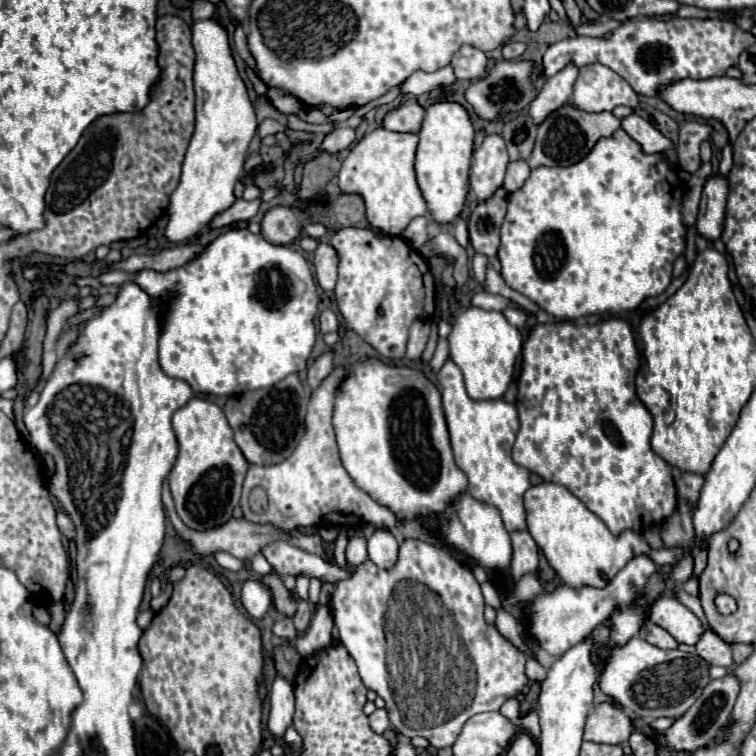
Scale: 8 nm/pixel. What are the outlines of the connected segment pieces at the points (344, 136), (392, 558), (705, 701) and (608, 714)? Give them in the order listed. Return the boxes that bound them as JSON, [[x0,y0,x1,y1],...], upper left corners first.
[[320,128,356,154],[368,530,398,568],[666,674,740,750],[584,702,636,746]]

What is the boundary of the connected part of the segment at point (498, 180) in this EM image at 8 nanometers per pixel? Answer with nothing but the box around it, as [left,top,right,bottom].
[470,134,508,202]

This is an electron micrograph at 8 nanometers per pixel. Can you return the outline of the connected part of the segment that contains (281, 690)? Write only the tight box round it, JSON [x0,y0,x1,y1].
[268,676,294,736]

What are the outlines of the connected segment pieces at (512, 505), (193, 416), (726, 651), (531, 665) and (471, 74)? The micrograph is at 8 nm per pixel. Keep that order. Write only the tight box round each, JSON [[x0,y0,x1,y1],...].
[[438,360,532,532],[168,398,248,530],[696,630,730,668],[526,658,546,682],[452,46,488,80]]

